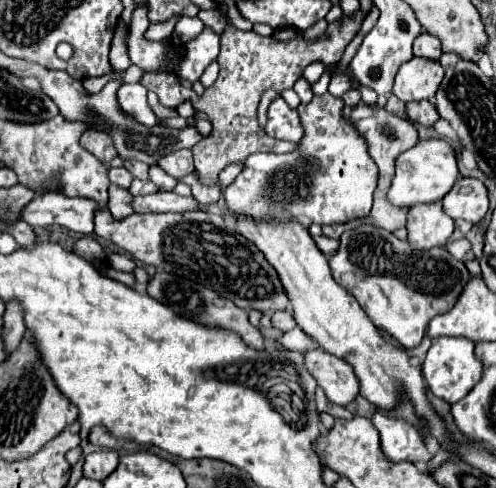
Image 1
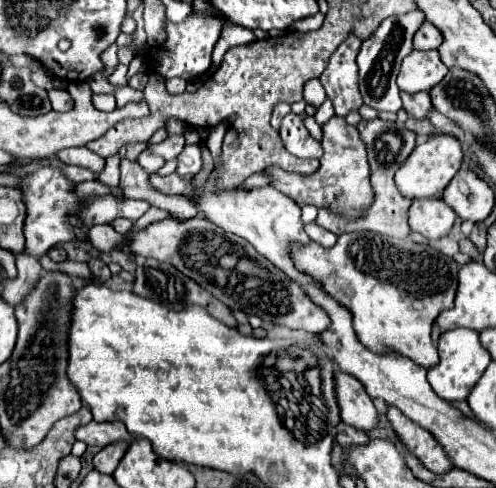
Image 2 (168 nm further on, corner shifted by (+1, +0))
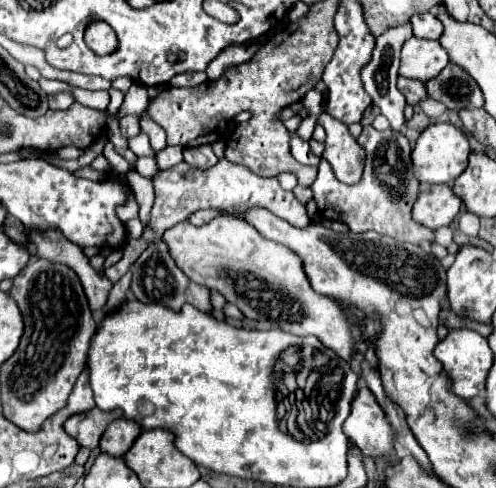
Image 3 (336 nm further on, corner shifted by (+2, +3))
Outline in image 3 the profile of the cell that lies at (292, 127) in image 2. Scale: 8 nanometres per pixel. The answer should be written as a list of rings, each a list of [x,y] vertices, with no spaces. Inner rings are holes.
[[[292,135],[292,155],[298,163],[302,165],[318,165],[320,163],[320,157],[316,157],[310,147],[308,147],[308,141],[300,141],[300,137]]]

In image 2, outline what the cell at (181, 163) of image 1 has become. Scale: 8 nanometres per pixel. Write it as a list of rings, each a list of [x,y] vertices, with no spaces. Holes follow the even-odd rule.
[[[197,144],[193,146],[185,146],[183,152],[177,158],[177,174],[185,176],[185,174],[197,174],[201,170],[201,150]]]

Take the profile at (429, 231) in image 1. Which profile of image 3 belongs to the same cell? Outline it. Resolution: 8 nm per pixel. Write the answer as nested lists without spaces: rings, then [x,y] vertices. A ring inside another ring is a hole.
[[[424,185],[414,205],[414,221],[436,231],[450,225],[462,207],[462,199],[452,193],[450,185]]]

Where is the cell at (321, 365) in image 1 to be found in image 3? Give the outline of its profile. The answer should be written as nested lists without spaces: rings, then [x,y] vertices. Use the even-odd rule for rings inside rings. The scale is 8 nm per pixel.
[[[362,387],[356,401],[352,401],[352,413],[344,421],[344,433],[374,461],[394,451],[394,429],[368,387]]]

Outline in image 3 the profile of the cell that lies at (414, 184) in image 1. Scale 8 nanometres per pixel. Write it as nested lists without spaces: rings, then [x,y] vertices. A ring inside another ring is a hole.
[[[452,123],[428,125],[418,137],[416,147],[412,151],[416,179],[420,183],[452,183],[468,167],[468,155],[470,155],[468,139],[458,127],[454,127]]]

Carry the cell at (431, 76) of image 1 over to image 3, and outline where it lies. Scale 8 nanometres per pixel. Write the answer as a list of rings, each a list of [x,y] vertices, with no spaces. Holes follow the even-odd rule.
[[[412,37],[402,45],[402,57],[400,57],[400,75],[408,79],[420,79],[430,81],[436,77],[446,65],[448,65],[448,53],[438,41],[418,39]],[[428,71],[428,73],[418,73]]]

